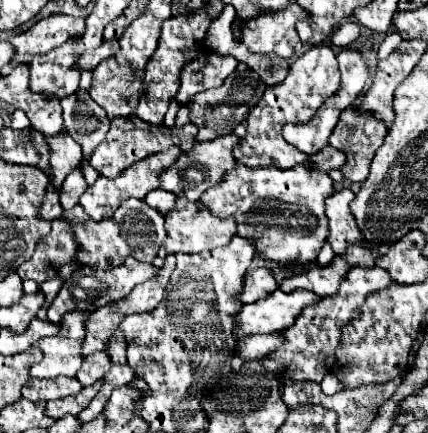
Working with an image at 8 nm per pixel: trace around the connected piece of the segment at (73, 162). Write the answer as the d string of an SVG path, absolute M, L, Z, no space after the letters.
M63 128L61 134L47 136L45 142L49 142L51 150L51 170L53 170L55 188L61 188L67 174L75 170L81 162L81 146L73 138L69 138L69 134L65 134Z

